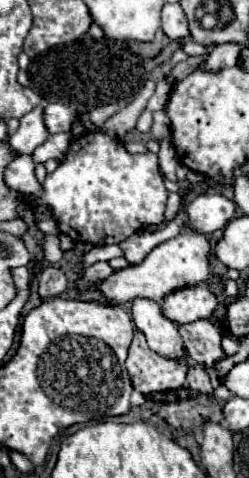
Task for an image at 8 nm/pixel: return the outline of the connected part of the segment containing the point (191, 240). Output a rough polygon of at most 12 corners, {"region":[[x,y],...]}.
{"region":[[185,226],[97,290],[115,304],[159,302],[205,282],[211,246]]}

